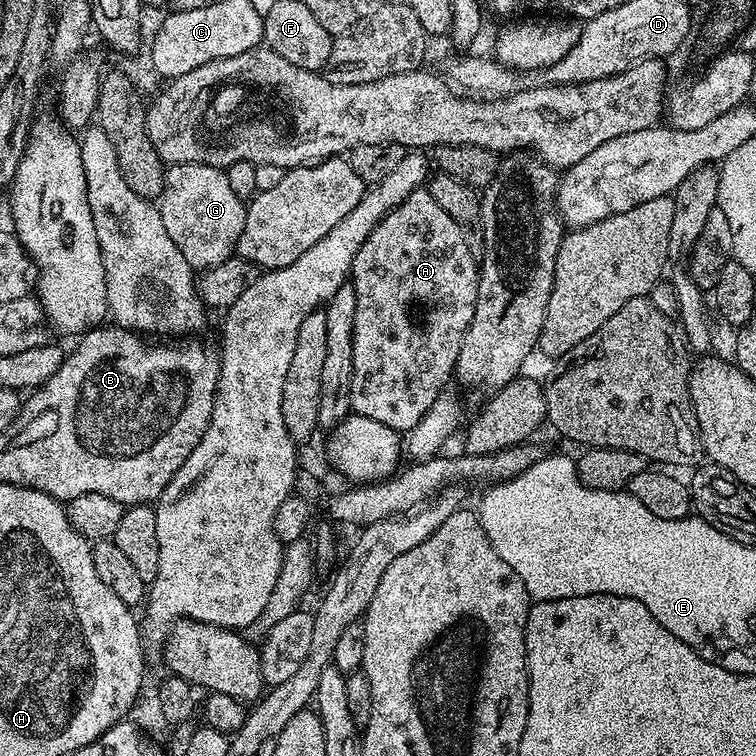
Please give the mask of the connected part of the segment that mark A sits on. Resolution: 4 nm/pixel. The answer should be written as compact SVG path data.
M428 191L412 192L410 198L406 198L393 212L387 212L377 222L372 233L366 238L366 242L362 242L350 273L350 282L355 286L358 298L358 310L354 314L354 366L352 367L352 384L348 388L348 397L352 403L351 411L355 415L374 418L374 422L382 422L382 426L390 426L401 434L411 432L414 426L418 426L418 422L422 422L422 418L434 406L441 392L449 387L448 379L453 379L456 359L460 353L464 335L474 318L479 281L478 262L470 254L470 246L466 246L464 231L460 229L458 222L454 222L454 218L450 218L450 214L446 214L446 210L442 210L442 206L438 206L438 202L434 202L434 198Z

